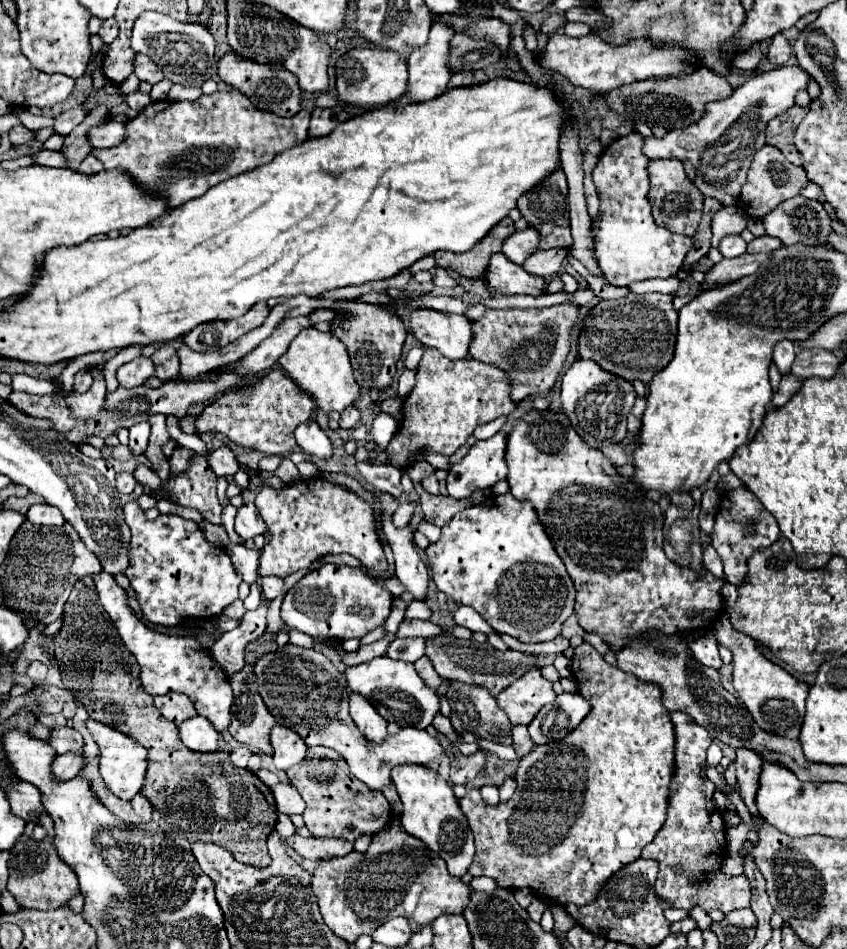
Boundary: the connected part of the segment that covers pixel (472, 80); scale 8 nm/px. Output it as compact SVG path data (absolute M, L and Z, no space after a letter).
M454 72L450 82L448 82L448 88L456 88L456 86L472 86L472 84L480 84L480 82L486 82L488 76L486 72Z

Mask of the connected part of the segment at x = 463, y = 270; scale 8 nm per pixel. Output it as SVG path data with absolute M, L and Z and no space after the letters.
M506 218L506 220L502 220L502 224L498 224L498 228L494 228L494 232L490 232L490 236L486 236L486 240L482 240L482 244L478 244L478 248L472 248L470 252L464 252L464 254L436 252L434 254L436 264L440 268L452 270L466 278L484 278L490 256L494 252L500 252L504 240L508 236L512 236L514 232L516 232L514 222L510 218Z

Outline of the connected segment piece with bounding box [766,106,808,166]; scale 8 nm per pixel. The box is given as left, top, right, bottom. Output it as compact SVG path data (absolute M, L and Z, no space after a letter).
M794 106L794 108L790 108L790 112L776 116L766 128L766 144L780 148L782 154L796 166L802 166L804 160L802 160L802 154L798 152L798 148L794 146L794 130L804 120L806 112L808 112L808 106L806 108Z

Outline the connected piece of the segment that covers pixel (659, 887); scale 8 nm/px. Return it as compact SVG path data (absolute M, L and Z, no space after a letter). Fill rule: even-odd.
M672 712L672 720L676 726L676 760L678 760L678 772L676 780L670 784L670 806L668 806L668 818L656 838L642 850L642 858L652 858L660 864L660 872L654 884L656 896L670 904L670 908L684 908L692 910L694 906L700 906L702 910L722 910L724 914L736 908L750 906L752 900L752 886L750 880L742 876L726 876L722 870L722 862L726 856L726 826L722 820L722 814L712 804L712 794L716 786L706 778L706 750L712 744L710 732L706 728L700 728L700 724L692 722L690 716L684 712ZM674 866L682 866L682 872L676 874Z

